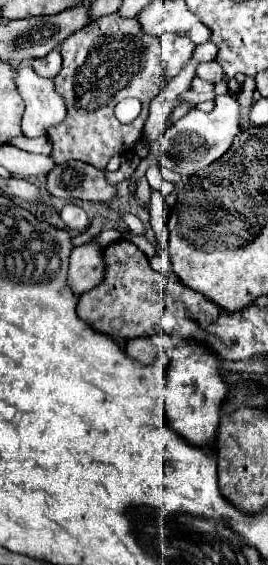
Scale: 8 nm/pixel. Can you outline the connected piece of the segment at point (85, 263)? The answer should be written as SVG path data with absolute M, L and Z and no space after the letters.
M95 242L73 248L69 256L67 286L77 292L87 292L103 280L103 254Z

